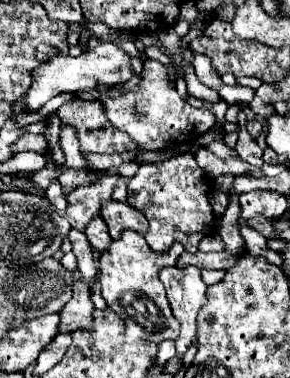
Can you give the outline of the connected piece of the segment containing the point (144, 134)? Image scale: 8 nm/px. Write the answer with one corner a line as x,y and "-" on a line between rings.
146,60
142,70
142,82
130,90
124,86
98,86
98,98
106,108
108,120
118,130
130,134
142,152
164,150
170,142
184,142
192,136
208,132
216,122
215,115
208,108
196,108
188,104
172,86
168,68
156,60

